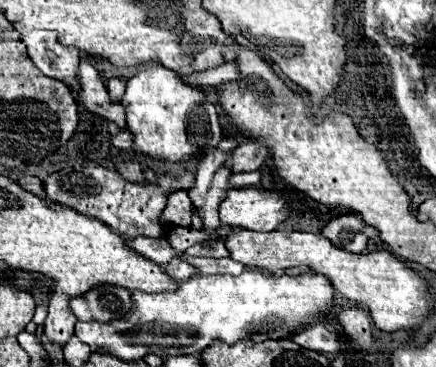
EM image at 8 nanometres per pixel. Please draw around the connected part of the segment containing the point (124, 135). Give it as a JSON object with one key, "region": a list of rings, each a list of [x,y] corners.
{"region":[[[120,129],[116,135],[110,137],[110,145],[116,149],[130,149],[132,147],[132,135],[126,129]]]}

